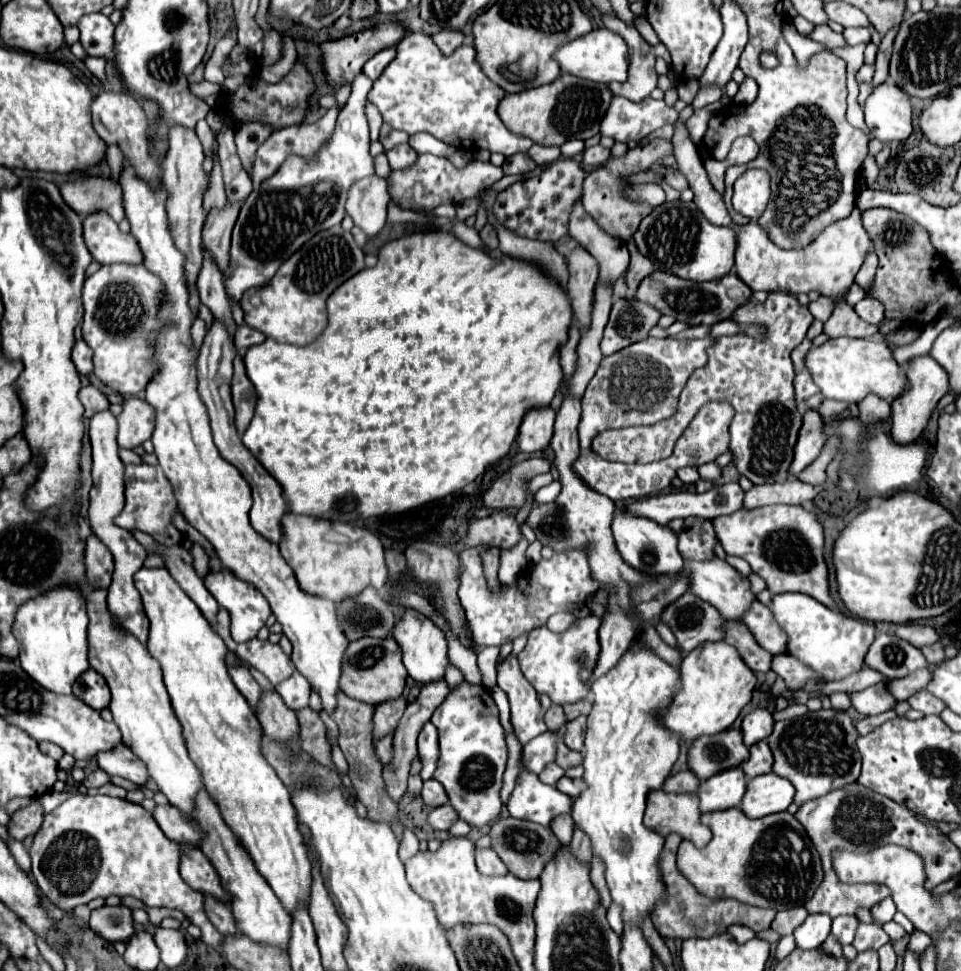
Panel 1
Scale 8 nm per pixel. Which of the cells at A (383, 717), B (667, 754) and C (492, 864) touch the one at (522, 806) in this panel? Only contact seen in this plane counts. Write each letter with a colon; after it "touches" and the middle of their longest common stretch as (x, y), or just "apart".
A: apart
B: touches (572, 807)
C: apart

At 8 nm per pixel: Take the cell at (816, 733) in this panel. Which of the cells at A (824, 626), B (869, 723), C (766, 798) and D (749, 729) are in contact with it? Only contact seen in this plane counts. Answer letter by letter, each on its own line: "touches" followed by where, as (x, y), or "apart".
A: apart
B: touches (856, 729)
C: touches (788, 780)
D: touches (772, 731)

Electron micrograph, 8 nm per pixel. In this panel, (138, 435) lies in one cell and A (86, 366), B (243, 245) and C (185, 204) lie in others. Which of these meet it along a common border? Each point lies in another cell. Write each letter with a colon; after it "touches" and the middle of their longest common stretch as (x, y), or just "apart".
A: apart
B: apart
C: apart

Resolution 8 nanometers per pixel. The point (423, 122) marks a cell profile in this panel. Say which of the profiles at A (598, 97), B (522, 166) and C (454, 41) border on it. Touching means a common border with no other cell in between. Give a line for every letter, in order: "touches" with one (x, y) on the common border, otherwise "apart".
A: touches (506, 125)
B: touches (514, 153)
C: touches (441, 50)

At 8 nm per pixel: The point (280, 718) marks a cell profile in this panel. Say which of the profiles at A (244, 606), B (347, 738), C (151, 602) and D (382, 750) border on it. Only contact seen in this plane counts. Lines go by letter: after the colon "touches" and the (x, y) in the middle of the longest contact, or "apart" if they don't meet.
A: apart
B: apart
C: touches (259, 722)
D: apart

